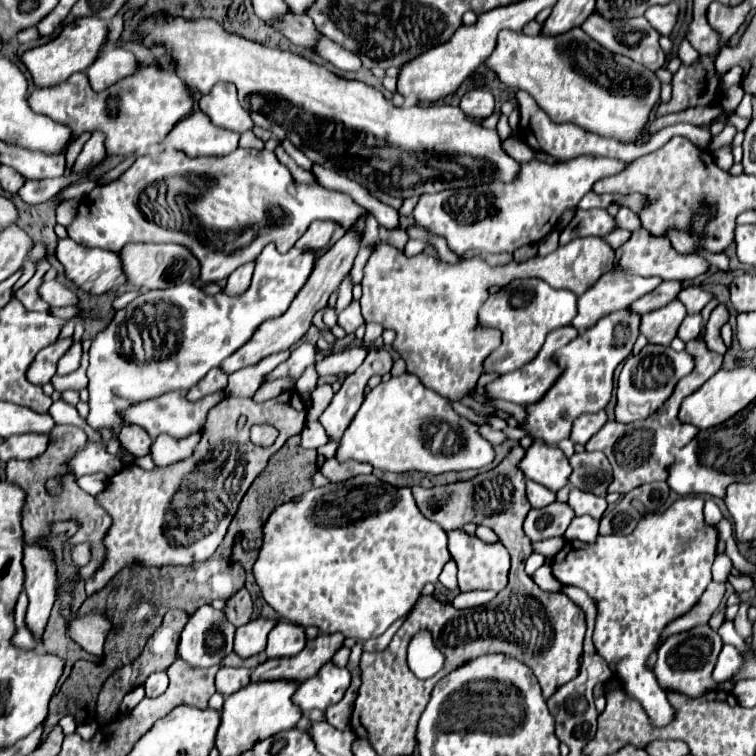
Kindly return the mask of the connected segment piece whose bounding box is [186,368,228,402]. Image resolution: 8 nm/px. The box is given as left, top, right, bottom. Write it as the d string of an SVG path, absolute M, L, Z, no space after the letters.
M214 368L208 376L204 376L204 380L200 380L196 386L192 386L186 394L188 400L200 400L208 394L214 394L214 392L220 392L228 386L228 374L222 372L222 368Z

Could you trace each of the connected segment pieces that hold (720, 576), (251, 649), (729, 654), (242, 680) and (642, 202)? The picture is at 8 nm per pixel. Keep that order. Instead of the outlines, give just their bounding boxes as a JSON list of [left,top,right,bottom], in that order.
[[712,552,734,582],[234,618,276,658],[712,646,742,684],[216,666,250,696],[612,193,647,214]]

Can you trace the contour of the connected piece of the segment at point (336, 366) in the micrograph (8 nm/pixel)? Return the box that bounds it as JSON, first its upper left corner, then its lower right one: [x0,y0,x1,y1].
[316,348,366,376]

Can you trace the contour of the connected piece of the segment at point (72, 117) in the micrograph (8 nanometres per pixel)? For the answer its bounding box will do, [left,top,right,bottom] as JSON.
[28,66,192,156]

